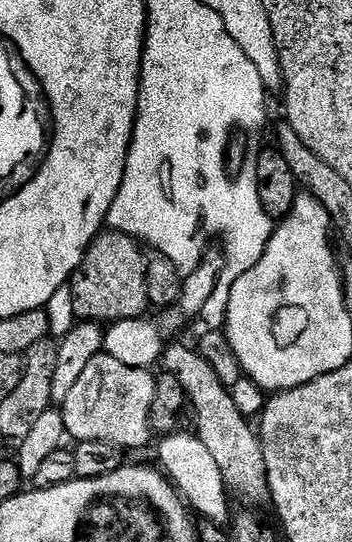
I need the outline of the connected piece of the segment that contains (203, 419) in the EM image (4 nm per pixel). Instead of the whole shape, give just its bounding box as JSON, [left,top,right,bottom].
[161,344,270,507]

